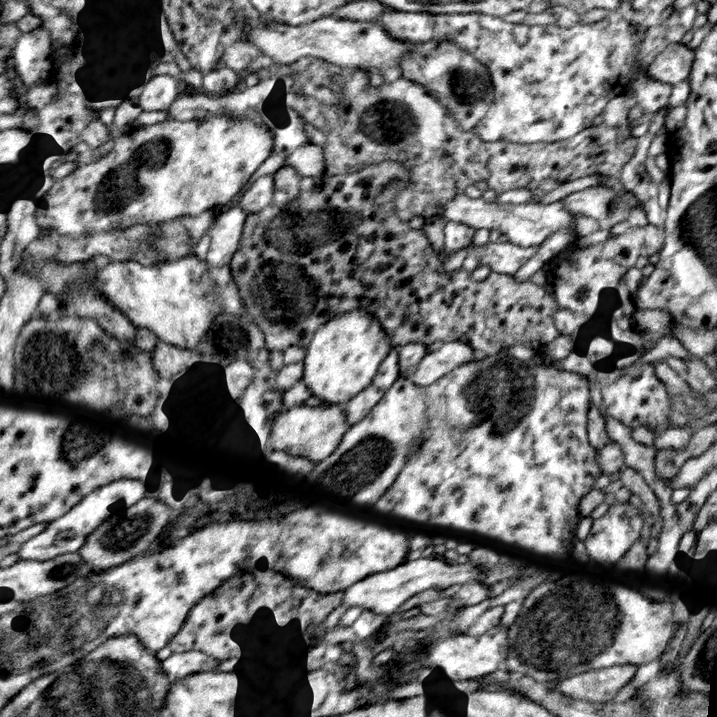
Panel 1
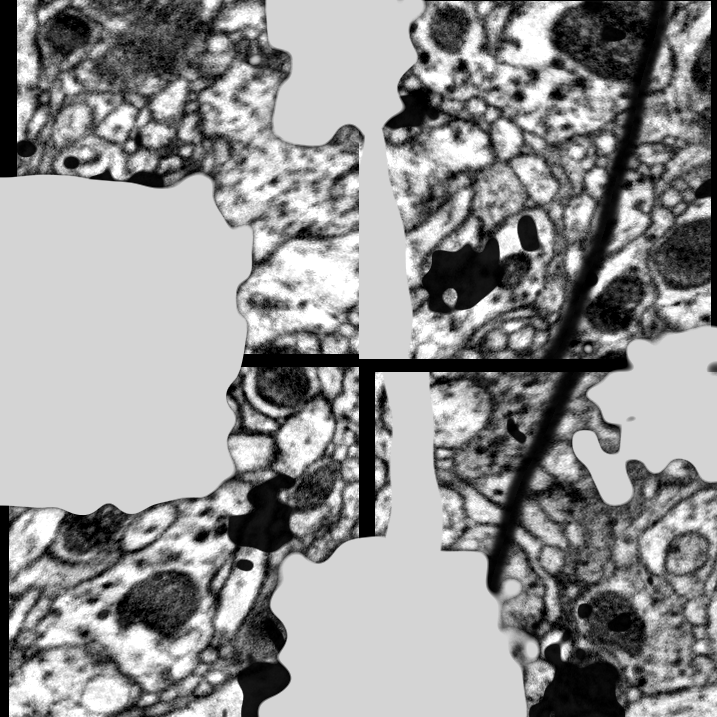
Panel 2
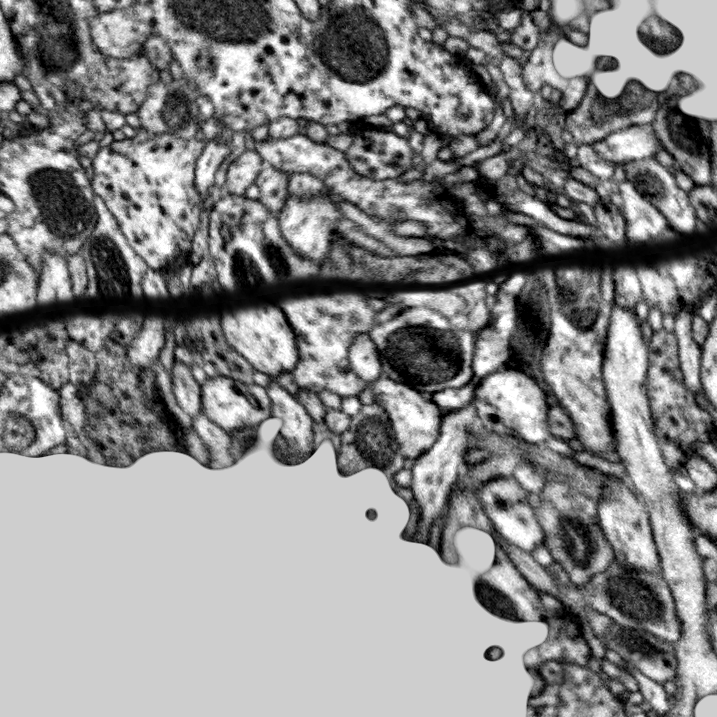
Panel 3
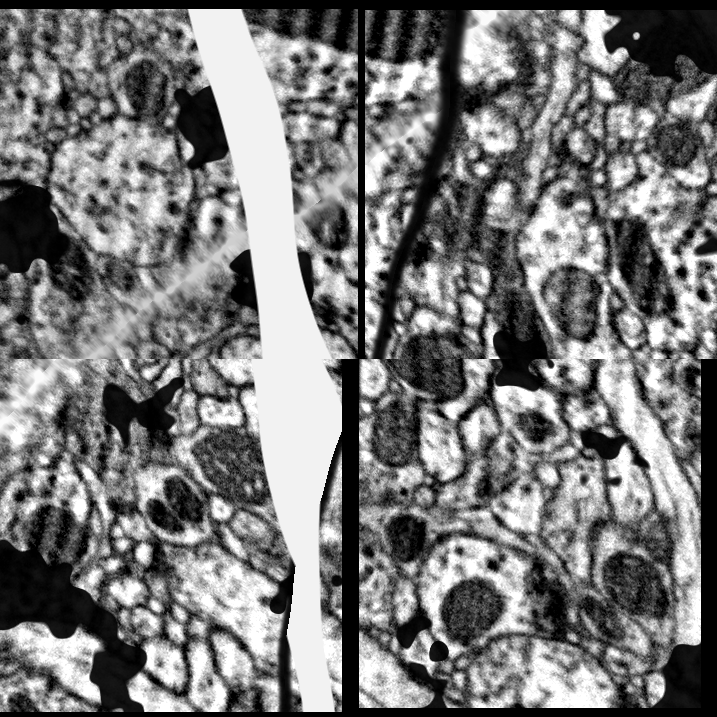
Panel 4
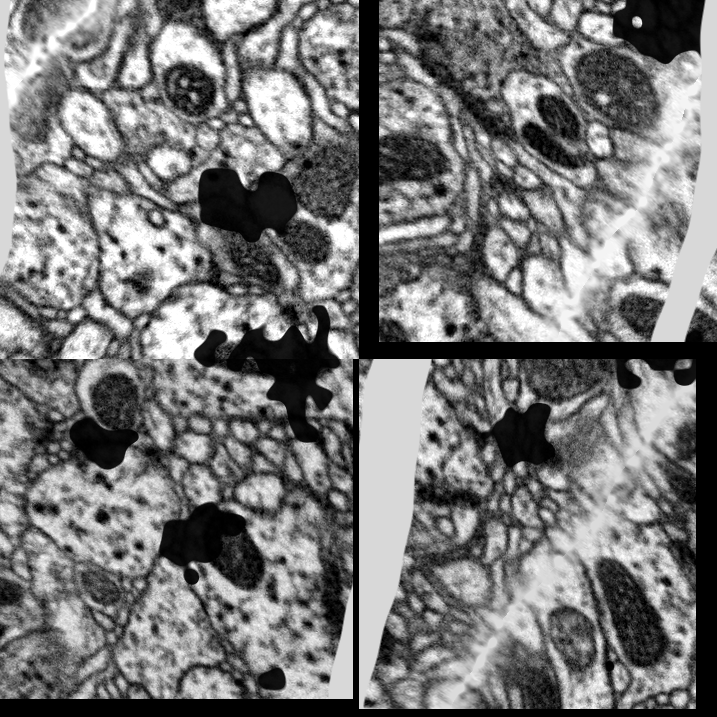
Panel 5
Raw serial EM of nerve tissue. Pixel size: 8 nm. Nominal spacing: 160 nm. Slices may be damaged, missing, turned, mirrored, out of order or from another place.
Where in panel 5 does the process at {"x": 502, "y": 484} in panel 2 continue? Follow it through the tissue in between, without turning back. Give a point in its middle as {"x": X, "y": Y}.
{"x": 599, "y": 27}

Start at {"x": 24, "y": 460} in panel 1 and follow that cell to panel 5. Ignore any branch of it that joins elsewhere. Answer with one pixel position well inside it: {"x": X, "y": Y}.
{"x": 142, "y": 266}

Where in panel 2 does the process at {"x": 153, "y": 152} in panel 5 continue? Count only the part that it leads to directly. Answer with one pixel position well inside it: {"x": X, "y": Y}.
{"x": 149, "y": 526}

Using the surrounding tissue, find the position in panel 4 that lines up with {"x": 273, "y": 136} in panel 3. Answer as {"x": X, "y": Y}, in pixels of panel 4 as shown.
{"x": 305, "y": 122}

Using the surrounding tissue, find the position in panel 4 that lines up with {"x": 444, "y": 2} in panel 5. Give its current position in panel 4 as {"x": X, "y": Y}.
{"x": 78, "y": 379}

